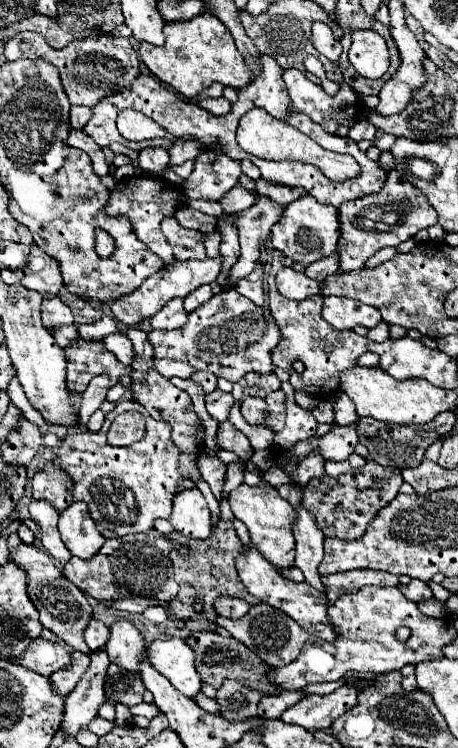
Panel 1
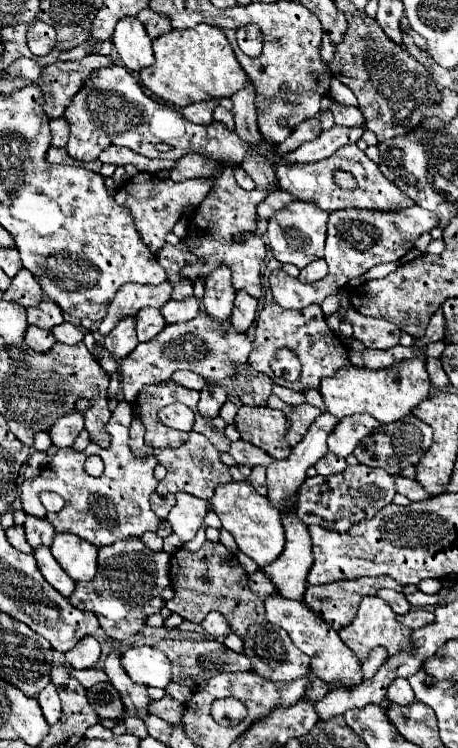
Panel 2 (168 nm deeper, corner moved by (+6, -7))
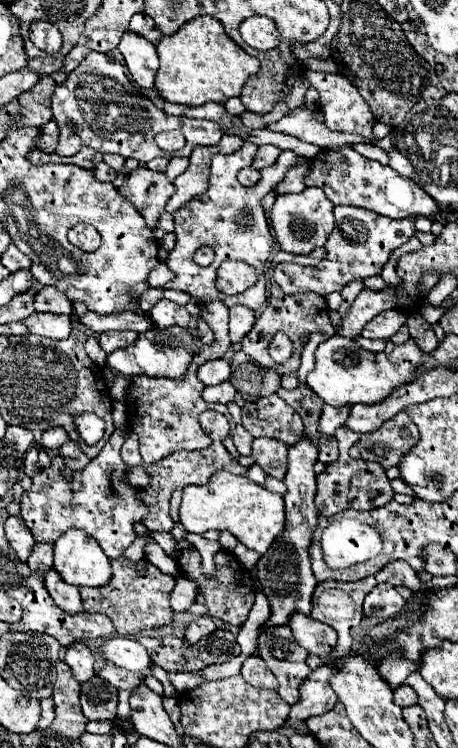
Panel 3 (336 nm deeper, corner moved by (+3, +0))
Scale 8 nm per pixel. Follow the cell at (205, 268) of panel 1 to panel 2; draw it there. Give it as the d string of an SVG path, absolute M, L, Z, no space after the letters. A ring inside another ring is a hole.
M123 318L117 324L117 328L113 328L103 340L103 348L113 358L125 358L135 346L137 346L137 336L133 330L133 318Z

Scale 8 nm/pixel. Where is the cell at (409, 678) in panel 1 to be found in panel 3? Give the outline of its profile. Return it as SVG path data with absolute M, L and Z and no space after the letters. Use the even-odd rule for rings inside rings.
M400 685L394 689L394 703L400 707L408 707L408 705L416 705L418 703L418 695L410 685Z

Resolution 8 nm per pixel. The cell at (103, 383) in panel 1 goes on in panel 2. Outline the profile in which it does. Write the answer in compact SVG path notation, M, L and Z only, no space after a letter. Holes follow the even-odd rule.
M79 412L67 414L65 418L59 418L55 422L55 426L49 430L51 436L51 444L57 448L67 448L75 442L75 438L79 436L79 432L83 430L83 416Z

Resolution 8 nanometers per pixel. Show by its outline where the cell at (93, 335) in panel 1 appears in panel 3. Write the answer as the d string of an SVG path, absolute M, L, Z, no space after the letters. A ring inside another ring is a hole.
M34 313L24 319L28 329L34 335L50 337L50 339L68 339L72 333L72 317L70 315L54 315L54 313Z

